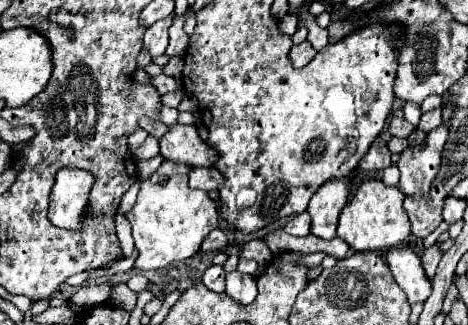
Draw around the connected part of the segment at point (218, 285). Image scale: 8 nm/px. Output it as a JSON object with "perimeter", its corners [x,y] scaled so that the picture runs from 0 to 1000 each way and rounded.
{"perimeter":[[[451,818],[438,843],[434,843],[434,874],[455,892],[455,898],[481,898],[481,837],[472,818]]]}

